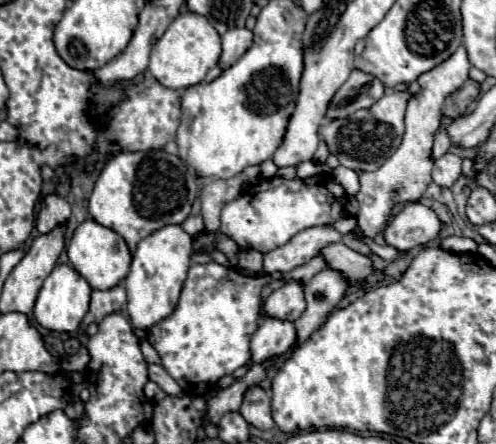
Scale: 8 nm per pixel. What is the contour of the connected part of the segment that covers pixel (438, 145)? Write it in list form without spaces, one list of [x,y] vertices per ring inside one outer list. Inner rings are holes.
[[[441,119],[441,129],[439,129],[437,135],[435,135],[435,145],[433,145],[433,157],[435,157],[435,159],[439,159],[441,155],[445,155],[445,153],[449,151],[449,147],[451,147],[451,143],[449,143],[449,139],[447,139],[447,135],[445,135],[445,127],[447,127],[449,121],[451,121],[451,119]]]

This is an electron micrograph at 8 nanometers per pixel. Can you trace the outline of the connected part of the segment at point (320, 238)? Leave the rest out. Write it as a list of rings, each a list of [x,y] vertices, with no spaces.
[[[321,225],[321,227],[309,227],[301,233],[297,233],[287,245],[273,249],[263,259],[265,273],[273,271],[291,271],[299,265],[309,263],[313,257],[321,255],[321,251],[331,245],[339,243],[343,235],[335,231],[333,225]]]

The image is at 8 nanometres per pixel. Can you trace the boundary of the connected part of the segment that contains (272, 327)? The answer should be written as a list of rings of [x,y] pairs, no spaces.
[[[267,317],[251,335],[251,359],[267,361],[271,357],[287,353],[295,345],[295,325]]]

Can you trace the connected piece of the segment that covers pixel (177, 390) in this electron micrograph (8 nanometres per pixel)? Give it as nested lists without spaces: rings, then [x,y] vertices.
[[[149,365],[149,379],[155,381],[165,393],[175,395],[175,397],[181,395],[181,387],[173,381],[173,377],[161,365]]]

